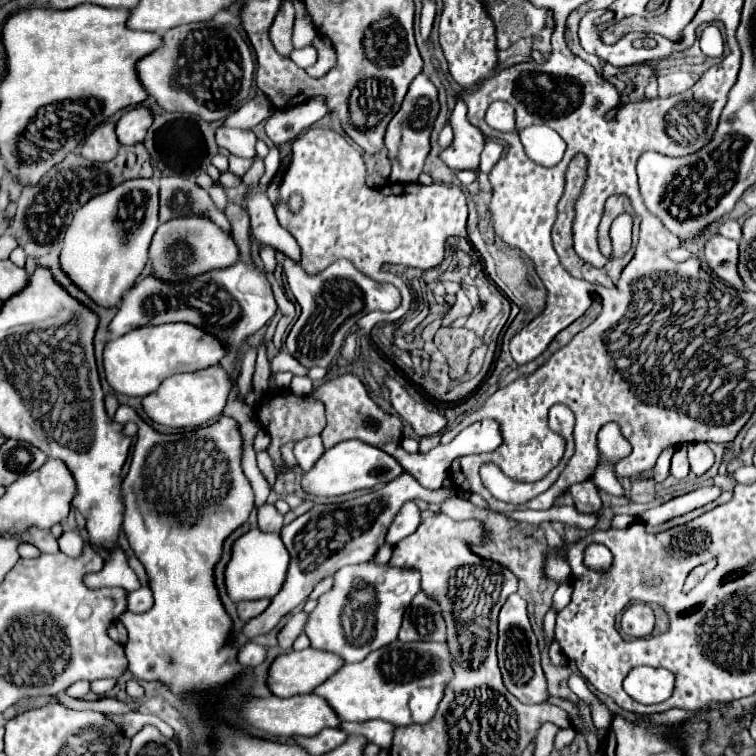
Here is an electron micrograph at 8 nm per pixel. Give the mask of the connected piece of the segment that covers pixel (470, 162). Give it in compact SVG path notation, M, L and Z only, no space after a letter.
M456 104L456 108L464 108L464 112L452 112L450 126L454 130L454 140L446 150L440 152L440 160L452 170L476 170L480 162L480 152L484 148L484 136L466 120L466 106Z

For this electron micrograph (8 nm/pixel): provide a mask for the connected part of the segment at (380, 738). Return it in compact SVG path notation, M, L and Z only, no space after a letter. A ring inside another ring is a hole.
M368 720L368 722L342 722L340 730L350 736L362 736L380 748L390 748L394 726L384 720Z

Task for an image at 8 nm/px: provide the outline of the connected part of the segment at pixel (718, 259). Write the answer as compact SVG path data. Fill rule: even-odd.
M712 236L706 242L704 260L708 262L714 276L728 282L736 290L748 290L738 274L738 244L734 240L728 240L724 236Z

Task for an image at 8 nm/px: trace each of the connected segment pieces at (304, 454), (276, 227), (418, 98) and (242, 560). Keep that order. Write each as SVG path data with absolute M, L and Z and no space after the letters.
M308 436L294 442L294 456L302 470L312 468L314 460L318 460L322 454L324 454L324 446L322 446L320 436Z
M256 194L248 198L248 214L250 214L250 228L252 236L264 244L274 246L276 250L284 252L286 256L292 256L294 260L300 260L300 250L296 240L278 224L274 208L266 194Z
M418 74L412 84L408 94L404 96L404 102L400 110L394 114L394 118L388 124L384 140L390 142L390 160L392 160L392 172L390 172L390 182L416 182L424 158L430 150L430 132L432 132L432 122L438 114L438 98L436 98L436 88L434 84L424 76Z
M250 528L246 534L242 534L234 542L230 560L234 562L230 562L224 570L226 590L234 602L244 602L244 600L274 598L282 590L286 574L288 574L290 554L284 542L280 540L280 534L266 534L266 532L260 532L258 528Z

